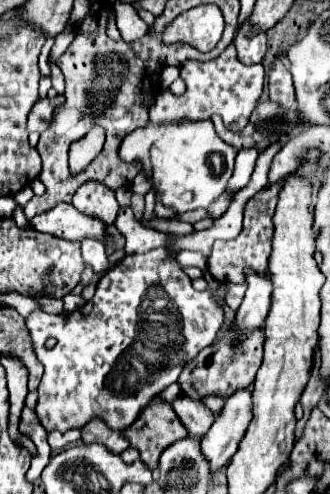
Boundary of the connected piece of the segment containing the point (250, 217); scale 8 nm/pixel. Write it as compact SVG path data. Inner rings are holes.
M284 180L266 186L256 196L252 196L244 206L244 230L234 240L216 240L212 252L208 256L208 272L220 284L246 284L246 268L252 268L256 274L266 276L268 272L268 256L272 248L272 216L278 202L278 192L282 190Z

